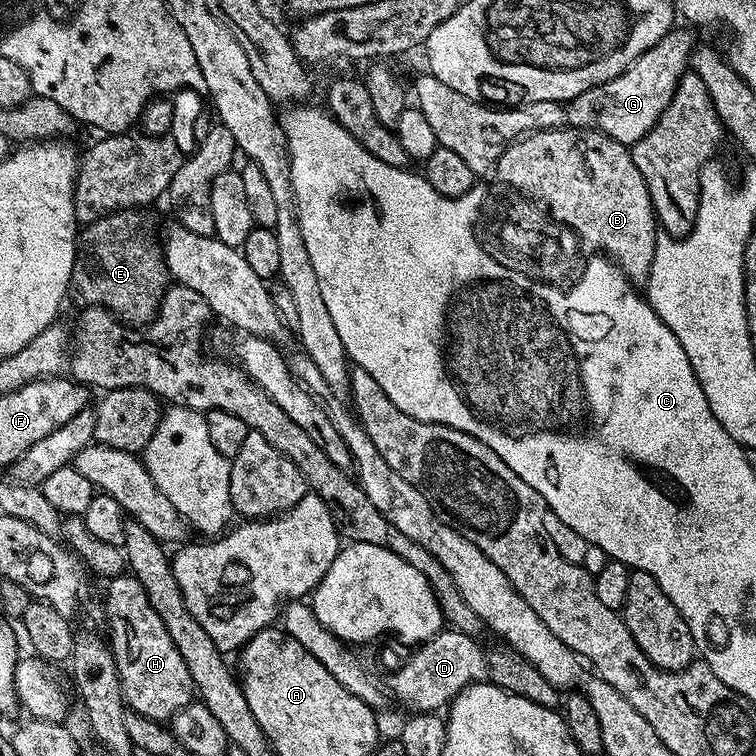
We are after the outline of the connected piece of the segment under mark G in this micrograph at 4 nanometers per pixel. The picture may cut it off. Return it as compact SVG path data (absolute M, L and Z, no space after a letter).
M679 30L669 32L657 44L650 46L650 50L642 53L629 68L622 70L622 74L567 101L567 123L574 128L601 132L629 146L636 144L656 125L674 98L678 82L689 71L693 49L690 33Z

